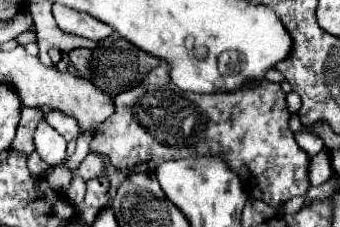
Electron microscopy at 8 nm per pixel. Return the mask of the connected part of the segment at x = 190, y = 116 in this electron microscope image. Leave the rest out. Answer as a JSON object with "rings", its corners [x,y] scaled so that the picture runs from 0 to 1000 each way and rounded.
{"rings":[[[485,278],[438,313],[438,330],[397,392],[350,410],[338,427],[338,498],[309,542],[297,542],[297,577],[285,577],[262,656],[321,700],[321,718],[368,780],[385,780],[397,762],[456,762],[456,744],[485,709],[609,683],[650,692],[674,727],[674,744],[703,771],[721,841],[791,912],[821,912],[862,868],[891,868],[915,824],[909,692],[868,630],[868,595],[850,568],[850,489],[826,374],[768,357],[750,392],[697,410],[550,410],[509,383],[509,366],[497,357],[497,295],[485,295]]]}

